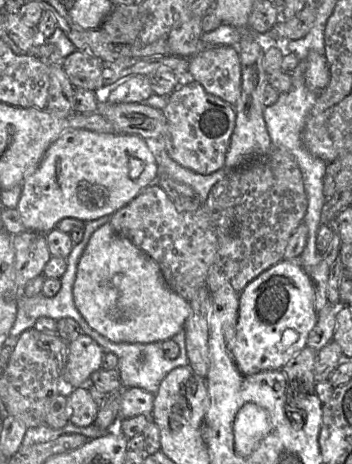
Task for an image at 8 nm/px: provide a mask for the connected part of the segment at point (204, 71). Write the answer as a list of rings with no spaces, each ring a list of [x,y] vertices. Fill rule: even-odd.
[[[211,46],[190,57],[187,78],[200,83],[206,92],[217,96],[226,103],[236,105],[242,84],[240,59],[235,46]]]

